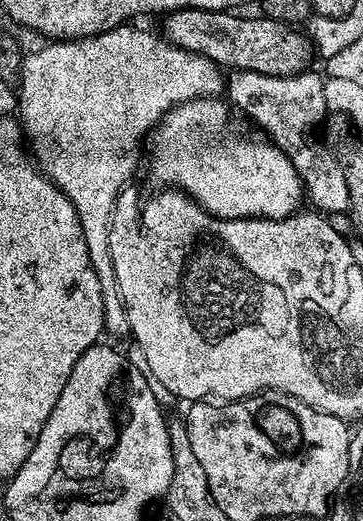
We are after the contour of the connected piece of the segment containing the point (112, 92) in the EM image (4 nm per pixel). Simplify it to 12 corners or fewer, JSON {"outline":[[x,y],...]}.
{"outline":[[122,25],[22,58],[19,122],[75,205],[105,331],[117,199],[207,57]]}

